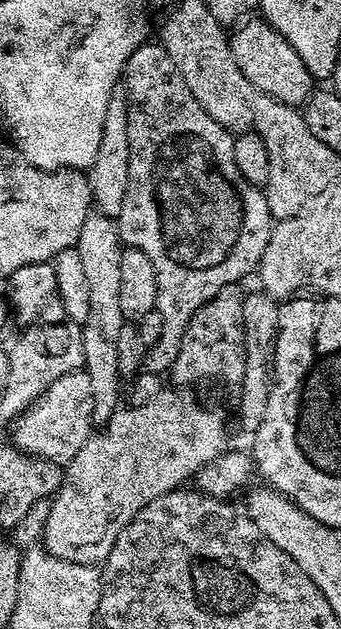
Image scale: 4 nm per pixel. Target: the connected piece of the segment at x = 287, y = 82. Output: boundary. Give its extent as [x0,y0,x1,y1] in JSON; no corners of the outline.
[228,19,316,105]

